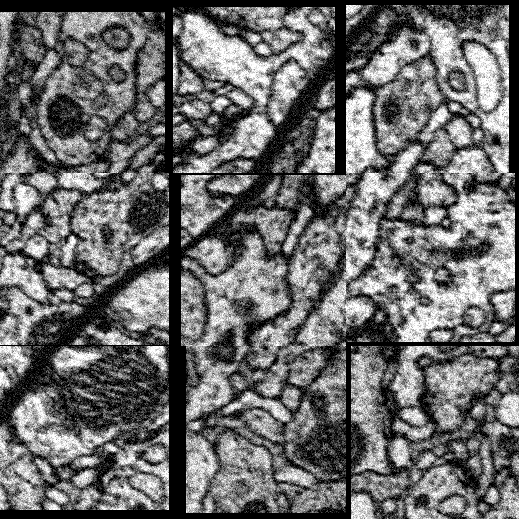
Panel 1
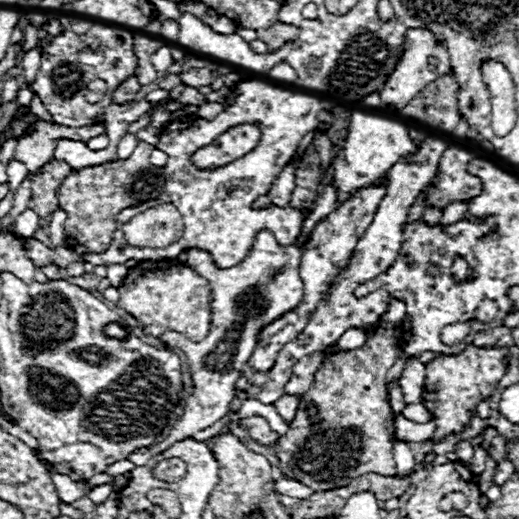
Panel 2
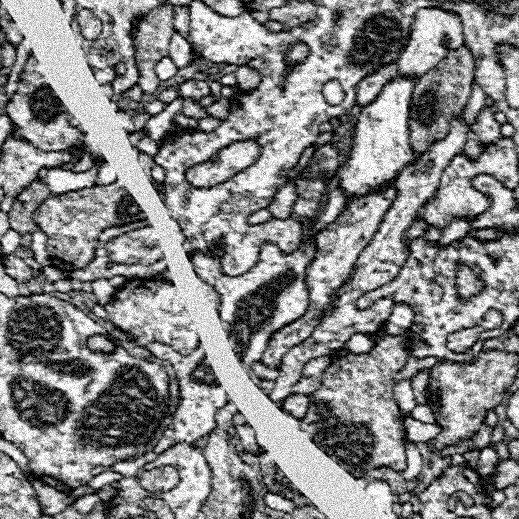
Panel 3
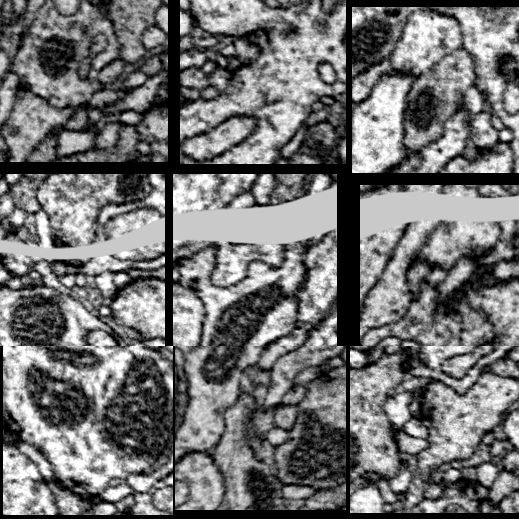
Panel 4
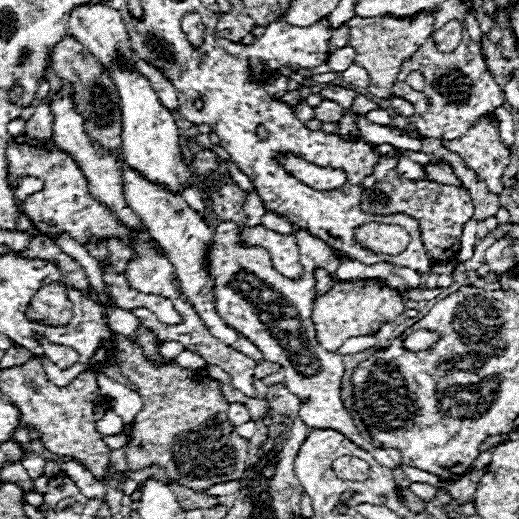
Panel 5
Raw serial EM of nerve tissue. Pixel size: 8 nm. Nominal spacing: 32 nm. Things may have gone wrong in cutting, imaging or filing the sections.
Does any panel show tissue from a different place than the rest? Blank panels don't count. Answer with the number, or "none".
none

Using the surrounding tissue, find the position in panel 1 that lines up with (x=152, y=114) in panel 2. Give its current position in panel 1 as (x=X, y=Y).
(x=149, y=151)

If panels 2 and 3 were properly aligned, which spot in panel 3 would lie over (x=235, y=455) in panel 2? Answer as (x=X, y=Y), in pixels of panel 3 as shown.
(x=226, y=465)

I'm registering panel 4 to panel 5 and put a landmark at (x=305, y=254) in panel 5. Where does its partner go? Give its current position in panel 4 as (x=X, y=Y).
(x=212, y=262)

